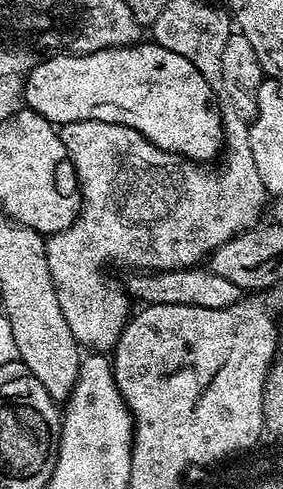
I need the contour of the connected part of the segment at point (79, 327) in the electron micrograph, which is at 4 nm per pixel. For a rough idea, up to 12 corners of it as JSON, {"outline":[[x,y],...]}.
{"outline":[[248,127],[225,169],[105,132],[80,213],[45,242],[63,318],[112,353],[131,319],[109,262],[191,268],[262,219]]}

